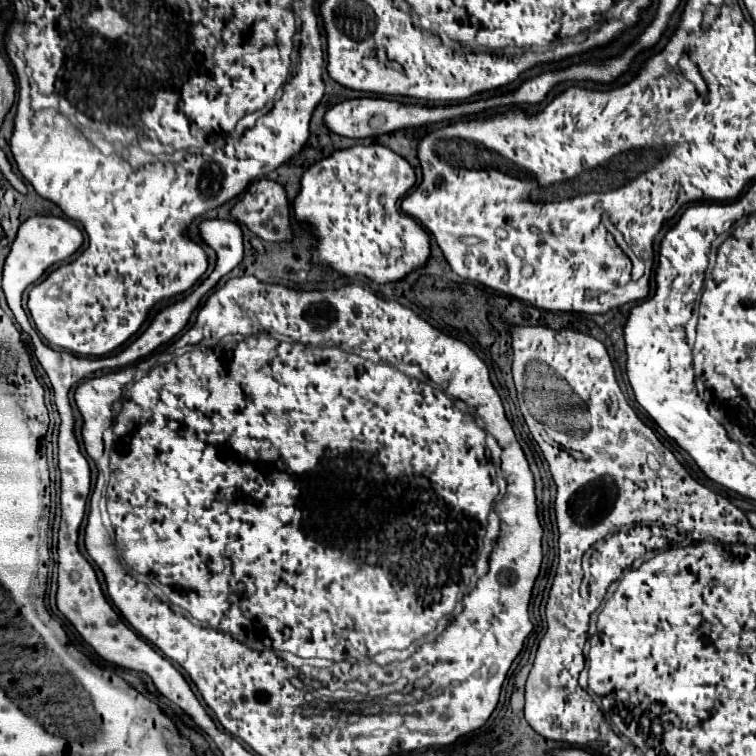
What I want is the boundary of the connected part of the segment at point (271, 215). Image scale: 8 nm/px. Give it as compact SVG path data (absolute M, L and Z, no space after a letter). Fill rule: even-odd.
M258 179L248 185L248 189L242 193L242 197L236 201L236 205L230 209L230 215L240 225L246 225L254 235L258 235L264 241L284 241L292 239L290 231L290 205L286 199L286 191L280 183L270 179Z

